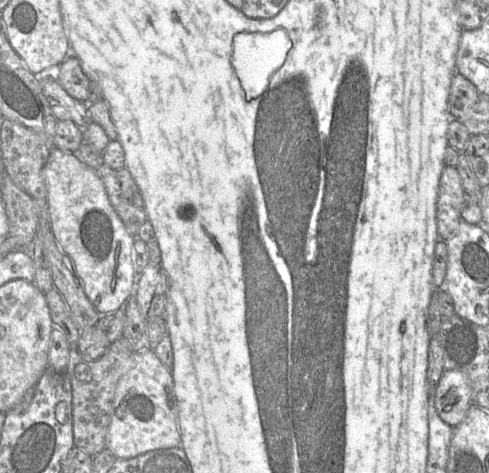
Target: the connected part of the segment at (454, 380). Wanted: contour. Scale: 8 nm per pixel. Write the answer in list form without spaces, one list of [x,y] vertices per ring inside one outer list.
[[[445,370],[435,391],[439,416],[450,426],[458,426],[473,405],[468,377],[459,370]]]

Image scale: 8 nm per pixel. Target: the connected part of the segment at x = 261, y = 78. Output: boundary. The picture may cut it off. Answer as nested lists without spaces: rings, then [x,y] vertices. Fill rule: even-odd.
[[[283,29],[269,33],[238,33],[235,35],[232,65],[246,100],[259,97],[267,89],[271,76],[283,65],[291,47],[292,41]]]

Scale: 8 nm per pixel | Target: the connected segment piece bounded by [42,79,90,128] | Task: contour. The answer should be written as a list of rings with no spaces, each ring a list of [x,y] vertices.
[[[56,79],[44,81],[42,91],[57,121],[69,120],[80,128],[90,122],[88,105],[71,97]]]

